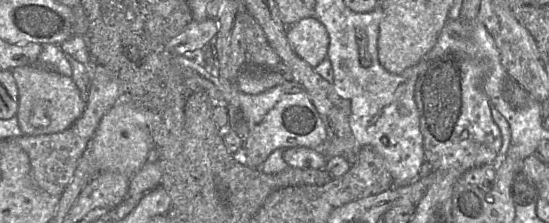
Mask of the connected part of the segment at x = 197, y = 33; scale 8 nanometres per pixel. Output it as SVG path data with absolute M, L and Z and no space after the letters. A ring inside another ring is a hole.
M208 17L200 22L192 20L178 35L166 43L165 49L178 55L200 50L216 38L217 32L218 22L214 18Z

